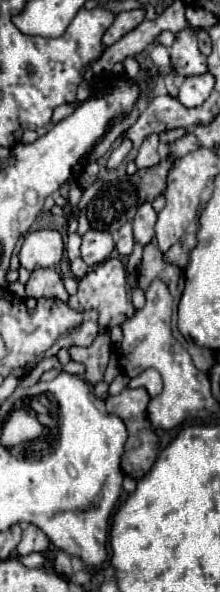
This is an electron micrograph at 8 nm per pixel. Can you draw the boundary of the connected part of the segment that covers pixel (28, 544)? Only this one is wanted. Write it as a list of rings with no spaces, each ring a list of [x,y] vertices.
[[[27,525],[25,531],[23,531],[23,539],[17,547],[17,553],[19,555],[29,555],[29,553],[45,553],[49,547],[49,537],[35,525]]]

